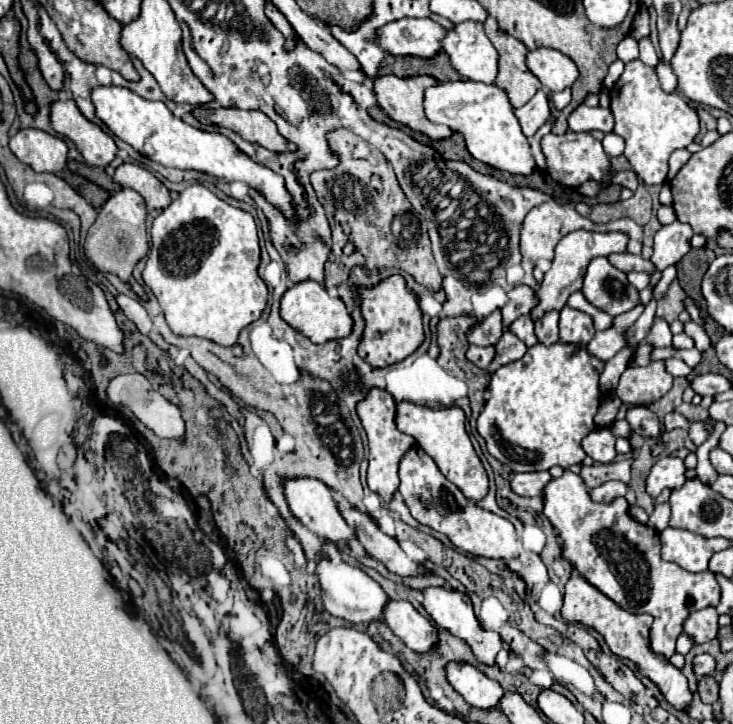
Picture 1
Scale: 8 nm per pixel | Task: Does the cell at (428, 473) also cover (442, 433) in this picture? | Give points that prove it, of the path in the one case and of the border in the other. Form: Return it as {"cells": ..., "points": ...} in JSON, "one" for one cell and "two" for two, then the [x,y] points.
{"cells":"two","points":[[414,444],[418,444],[432,457],[434,463],[438,465],[438,469],[440,469],[448,481],[454,483],[470,501],[476,503]]}

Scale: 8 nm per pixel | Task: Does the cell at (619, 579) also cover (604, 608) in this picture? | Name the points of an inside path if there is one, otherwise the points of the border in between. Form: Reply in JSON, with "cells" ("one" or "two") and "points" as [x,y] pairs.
{"cells":"two","points":[[578,573],[585,577],[588,583],[597,587],[604,595],[612,599],[614,603],[622,607],[622,609],[630,613],[646,614]]}

